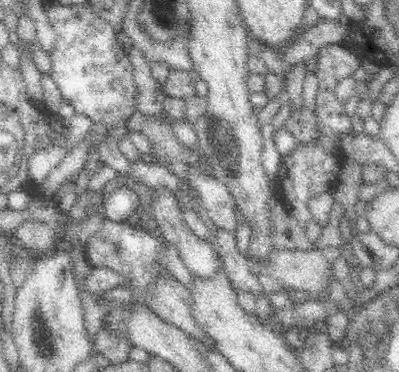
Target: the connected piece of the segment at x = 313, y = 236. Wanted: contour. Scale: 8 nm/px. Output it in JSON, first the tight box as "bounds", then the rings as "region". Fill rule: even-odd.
{"bounds":[277,44,362,244],"region":[[[330,44],[323,47],[319,53],[319,63],[315,67],[318,79],[318,93],[314,99],[316,137],[307,143],[297,141],[292,149],[282,150],[279,157],[279,170],[277,176],[282,181],[282,193],[284,193],[284,205],[288,209],[290,217],[298,223],[307,238],[316,244],[322,234],[322,228],[314,222],[309,201],[322,195],[332,193],[339,184],[340,165],[346,159],[342,149],[342,135],[351,135],[352,120],[346,115],[342,102],[335,97],[337,84],[346,78],[352,78],[355,71],[362,64],[354,54],[349,52],[349,46]]]}

